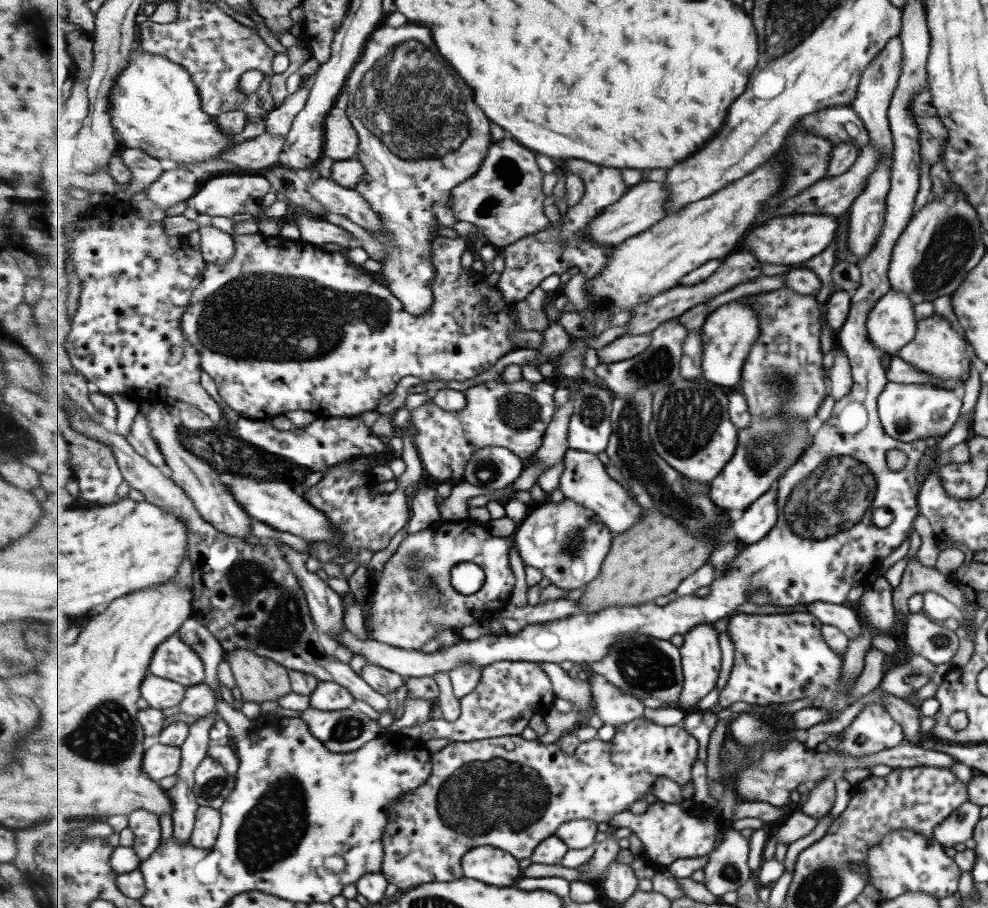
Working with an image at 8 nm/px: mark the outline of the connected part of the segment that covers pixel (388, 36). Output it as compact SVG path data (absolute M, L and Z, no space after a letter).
M407 22L405 25L395 28L381 25L380 28L372 35L372 38L367 44L366 50L362 55L362 58L357 62L356 68L352 71L350 78L348 79L348 90L350 90L350 99L348 102L347 111L351 116L353 123L359 130L361 138L361 149L357 156L367 168L367 175L361 180L361 183L354 189L358 194L364 194L366 200L372 204L372 210L376 210L376 213L382 215L384 220L384 229L382 231L376 231L372 233L372 238L380 242L386 248L386 258L382 262L382 271L379 274L380 279L386 283L394 291L397 297L400 297L405 304L405 308L408 312L415 314L416 316L422 316L431 311L436 300L435 293L435 281L439 275L439 270L436 269L434 242L436 238L442 238L440 232L436 232L435 226L445 226L447 228L453 228L453 226L460 222L460 218L456 216L456 210L454 205L455 188L462 183L466 183L473 176L476 176L479 170L483 167L483 164L487 160L487 156L491 152L491 146L495 143L492 138L492 122L489 116L486 116L486 112L476 104L476 94L474 94L474 88L460 76L460 72L444 58L444 54L440 54L440 48L434 40L433 30L430 30L429 26L420 26L418 23Z

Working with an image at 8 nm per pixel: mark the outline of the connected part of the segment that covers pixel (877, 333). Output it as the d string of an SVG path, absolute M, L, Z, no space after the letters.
M890 290L884 296L880 297L880 300L876 302L866 319L868 339L870 339L870 341L876 345L876 349L880 349L888 359L896 357L898 351L906 347L906 345L914 339L916 330L917 320L911 297L897 290Z

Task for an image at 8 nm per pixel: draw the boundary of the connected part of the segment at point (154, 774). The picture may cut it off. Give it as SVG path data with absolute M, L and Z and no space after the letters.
M163 743L147 750L144 757L144 772L154 780L164 780L182 770L183 748L168 746Z

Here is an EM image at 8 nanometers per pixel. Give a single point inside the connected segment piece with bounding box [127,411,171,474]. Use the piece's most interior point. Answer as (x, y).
(142, 436)

